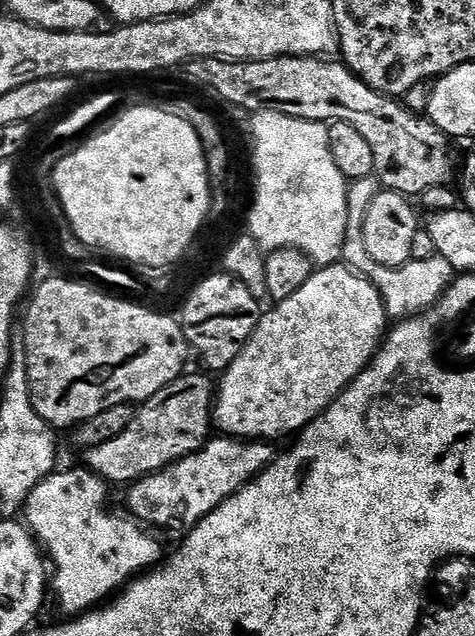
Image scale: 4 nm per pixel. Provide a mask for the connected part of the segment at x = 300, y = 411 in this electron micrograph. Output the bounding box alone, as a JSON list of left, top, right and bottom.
[216,265,388,441]

